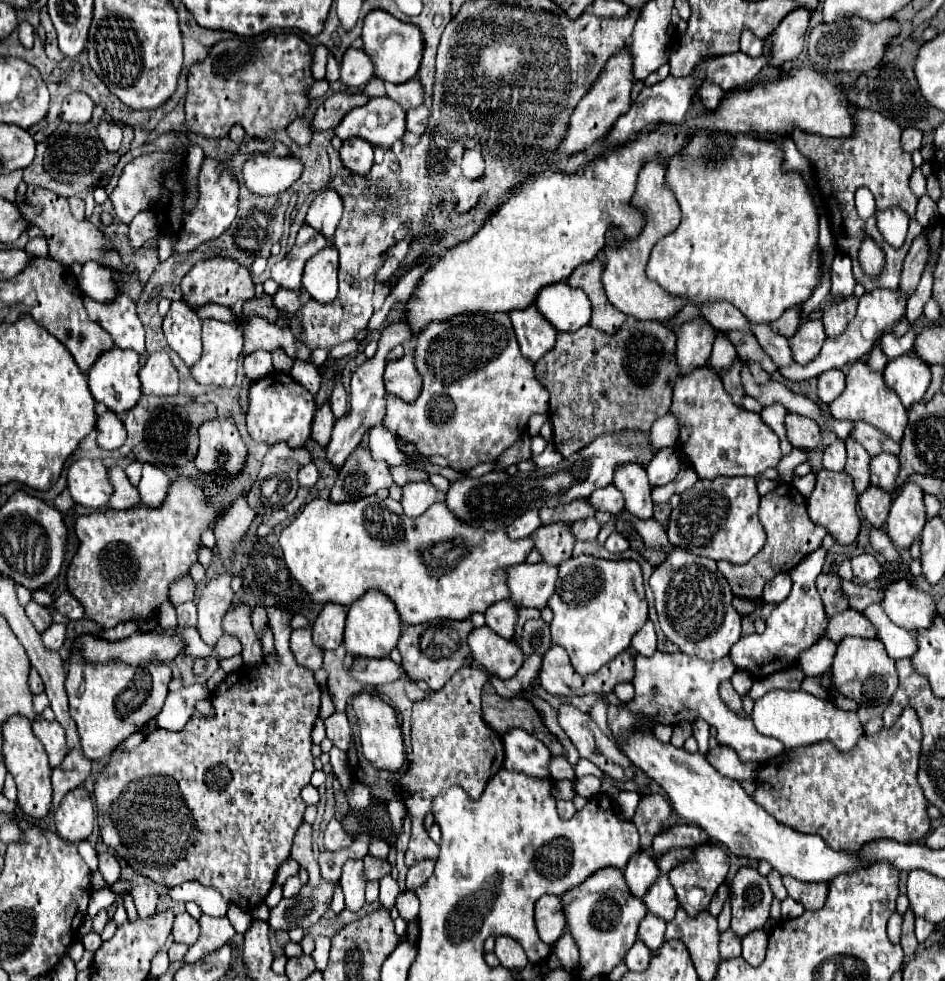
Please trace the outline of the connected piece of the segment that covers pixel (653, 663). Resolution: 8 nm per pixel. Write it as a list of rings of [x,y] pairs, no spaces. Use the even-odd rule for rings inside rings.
[[[656,651],[652,657],[636,657],[636,675],[634,675],[634,689],[636,689],[636,699],[626,703],[626,705],[608,705],[608,727],[622,737],[622,733],[632,731],[634,727],[638,729],[654,729],[654,725],[676,725],[680,721],[694,721],[694,719],[704,719],[706,723],[714,725],[718,729],[718,742],[726,747],[734,747],[738,757],[742,761],[768,761],[776,757],[778,753],[784,751],[784,745],[774,739],[766,737],[756,731],[754,723],[750,717],[736,717],[722,701],[718,695],[718,687],[722,681],[730,679],[734,675],[734,665],[730,657],[718,659],[718,661],[702,661],[698,657],[690,657],[682,651],[678,653],[660,653]],[[636,711],[646,713],[652,717],[652,725],[642,723],[636,717]]]

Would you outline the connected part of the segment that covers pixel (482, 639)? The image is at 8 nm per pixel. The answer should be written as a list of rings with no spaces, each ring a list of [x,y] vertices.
[[[480,627],[470,633],[470,649],[478,663],[500,679],[510,679],[524,663],[524,653],[516,643],[498,637],[490,627]]]

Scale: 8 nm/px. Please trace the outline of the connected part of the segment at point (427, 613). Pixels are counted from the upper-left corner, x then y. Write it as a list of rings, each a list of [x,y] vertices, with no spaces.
[[[364,497],[352,503],[312,499],[302,513],[282,529],[280,547],[284,551],[288,571],[312,601],[332,601],[348,607],[368,589],[380,589],[394,601],[400,619],[406,625],[416,625],[434,619],[464,621],[472,613],[486,613],[490,605],[508,599],[510,589],[506,583],[506,569],[524,563],[534,549],[534,541],[532,537],[510,541],[510,537],[506,537],[506,529],[486,533],[486,529],[462,525],[462,521],[446,509],[446,503],[434,503],[426,513],[412,519],[404,515],[402,505],[390,497]]]

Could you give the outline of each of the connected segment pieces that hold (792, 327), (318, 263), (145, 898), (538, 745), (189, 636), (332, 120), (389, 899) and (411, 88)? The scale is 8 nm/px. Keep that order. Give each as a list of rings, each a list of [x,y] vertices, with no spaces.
[[[794,307],[794,309],[788,309],[786,313],[782,313],[782,317],[778,317],[774,323],[770,323],[770,327],[776,333],[784,335],[786,339],[790,339],[798,331],[800,323],[802,323],[802,309]]]
[[[328,245],[310,261],[302,273],[302,289],[318,303],[330,303],[338,295],[338,251]]]
[[[136,885],[132,889],[134,895],[134,905],[138,911],[138,917],[150,917],[152,913],[156,913],[156,905],[158,905],[158,893],[154,889],[154,885]]]
[[[510,729],[502,737],[502,741],[506,751],[506,759],[504,759],[506,769],[520,771],[536,779],[552,781],[548,773],[548,761],[552,755],[542,741],[538,741],[530,733],[524,733],[522,729]]]
[[[188,629],[188,631],[184,631],[184,633],[180,633],[188,643],[188,647],[182,651],[184,655],[190,655],[192,659],[196,659],[196,657],[200,657],[200,655],[206,655],[206,653],[212,653],[212,649],[200,639],[200,633],[198,633],[198,629]]]
[[[356,91],[356,93],[334,93],[332,97],[328,97],[318,111],[312,117],[312,127],[314,131],[326,131],[326,129],[334,129],[338,125],[338,121],[342,121],[342,117],[354,109],[354,107],[362,107],[366,105],[368,95],[364,91]]]
[[[388,875],[380,881],[380,901],[386,909],[390,909],[394,905],[396,897],[398,897],[398,883]]]
[[[418,75],[412,77],[406,83],[400,83],[400,85],[386,83],[386,95],[390,99],[394,99],[404,111],[418,107],[424,101],[424,89],[422,89],[422,85],[418,81]]]

